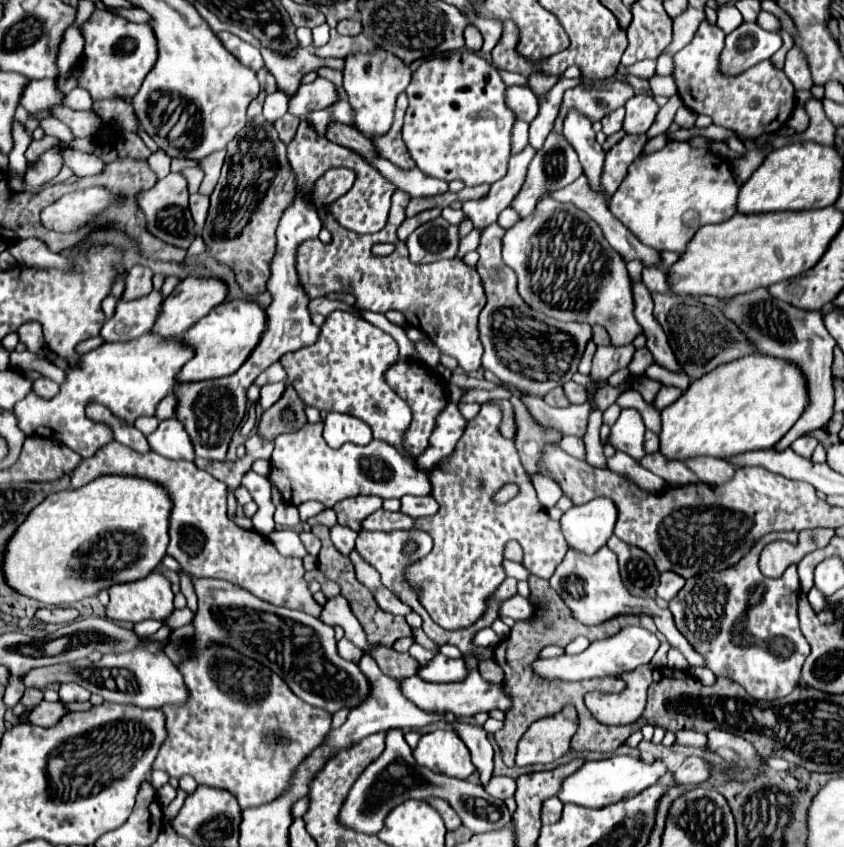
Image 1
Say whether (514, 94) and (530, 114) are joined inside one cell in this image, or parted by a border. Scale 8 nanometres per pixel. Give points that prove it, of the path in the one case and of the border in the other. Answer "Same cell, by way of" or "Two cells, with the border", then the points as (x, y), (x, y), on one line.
Same cell, by way of (531, 111)

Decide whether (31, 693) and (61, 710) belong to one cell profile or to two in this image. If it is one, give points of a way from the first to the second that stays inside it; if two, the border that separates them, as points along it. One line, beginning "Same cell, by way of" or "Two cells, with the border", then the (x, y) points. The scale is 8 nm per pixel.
Two cells, with the border (30, 723), (29, 717), (32, 713), (32, 710), (36, 708), (36, 706), (38, 706), (38, 704), (40, 704), (42, 700), (44, 700)

